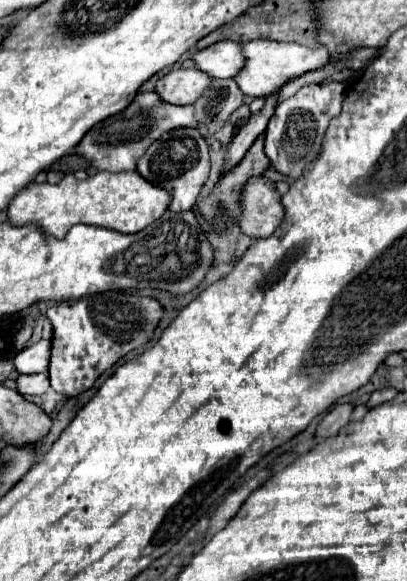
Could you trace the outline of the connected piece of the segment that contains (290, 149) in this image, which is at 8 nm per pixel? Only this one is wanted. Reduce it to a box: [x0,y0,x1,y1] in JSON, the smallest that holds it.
[265,80,345,178]

